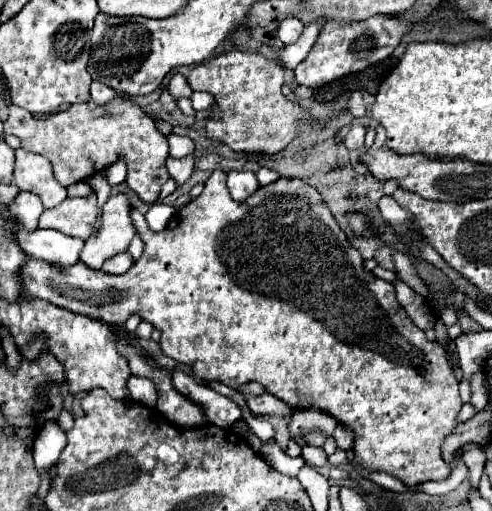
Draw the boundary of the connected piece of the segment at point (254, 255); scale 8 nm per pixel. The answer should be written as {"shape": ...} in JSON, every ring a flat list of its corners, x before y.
{"shape":[[215,169,211,173,211,177,207,179,203,193,197,199,193,199,189,205,179,209,177,227,169,225,167,229,163,229,159,233,151,233,145,217,133,207,131,219,133,219,137,235,145,243,145,249,143,249,141,259,137,263,133,263,133,267,127,273,109,275,109,273,103,273,103,271,93,271,87,265,83,265,81,261,71,265,71,267,59,269,59,267,51,267,51,263,43,263,43,259,35,259,35,257,27,255,23,265,21,265,21,283,23,283,25,293,29,297,45,299,45,301,49,301,49,303,53,303,61,309,69,309,73,313,89,315,91,319,105,321,107,325,125,325,129,315,137,313,143,321,151,323,155,329,161,331,163,353,167,357,183,363,183,365,189,365,199,379,219,381,219,383,223,383,231,389,239,389,245,383,257,381,271,395,283,399,293,409,315,407,319,411,329,413,339,423,351,427,355,431,353,453,363,467,385,471,385,473,401,479,409,487,415,487,423,481,443,481,443,479,447,479,449,473,451,473,451,465,443,461,439,447,441,447,443,439,457,425,457,413,461,411,463,401,461,401,459,389,457,389,459,383,453,375,453,369,449,367,449,361,447,361,447,355,445,355,443,347,439,347,433,341,427,341,425,333,419,331,411,323,407,313,403,313,403,309,399,307,399,303,395,299,395,289,393,289,391,283,387,283,383,279,377,279,371,271,367,273,367,269,363,267,361,253,355,247,351,247,347,235,341,231,341,227,333,219,329,207,325,205,321,195,311,185,303,183,301,179,281,177,271,185,259,187,257,193,253,193,247,201,239,203,239,201,231,199,225,181,227,181,227,173,221,171,221,169]]}

